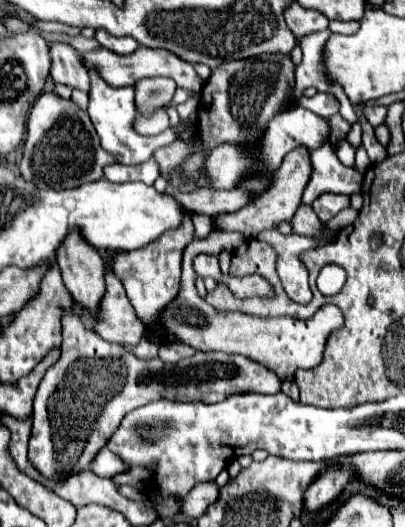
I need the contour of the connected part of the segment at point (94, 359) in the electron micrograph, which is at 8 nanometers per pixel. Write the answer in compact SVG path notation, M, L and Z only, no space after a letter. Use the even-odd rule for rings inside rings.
M67 313L61 319L63 323L63 343L61 343L61 357L59 361L49 367L45 373L37 395L33 403L33 429L29 439L29 461L31 465L41 473L45 481L67 481L73 475L79 475L83 469L87 469L95 455L107 447L111 435L121 425L121 419L145 405L153 399L177 399L177 401L203 401L203 403L219 403L235 393L279 393L281 391L281 379L261 367L259 363L253 363L241 355L227 355L217 351L197 351L193 357L179 361L177 365L167 365L161 359L141 361L137 359L129 349L99 339L97 333L85 327L85 323L73 315Z

